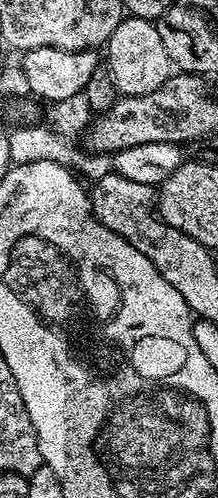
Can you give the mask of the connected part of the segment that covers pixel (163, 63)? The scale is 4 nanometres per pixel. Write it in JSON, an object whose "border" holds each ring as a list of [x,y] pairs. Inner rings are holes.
{"border":[[[124,17],[105,45],[107,69],[118,93],[124,97],[149,95],[165,85],[175,72],[173,58],[163,45],[157,26],[146,18]]]}

